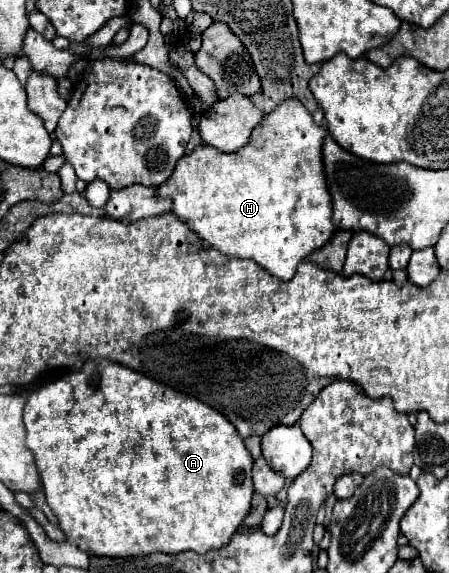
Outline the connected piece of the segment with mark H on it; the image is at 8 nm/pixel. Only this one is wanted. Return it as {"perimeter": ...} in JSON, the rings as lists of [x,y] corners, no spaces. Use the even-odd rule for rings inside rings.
{"perimeter":[[[292,97],[292,99],[288,99],[288,101],[282,101],[272,113],[268,113],[266,117],[262,117],[260,125],[252,131],[250,141],[248,141],[244,147],[240,147],[238,151],[234,151],[234,153],[220,153],[220,151],[212,149],[212,147],[200,145],[198,149],[194,149],[190,155],[184,155],[184,157],[178,161],[172,177],[170,177],[164,185],[158,187],[158,193],[160,193],[160,197],[166,197],[166,199],[172,199],[172,201],[174,201],[172,211],[174,211],[180,219],[184,219],[184,221],[190,225],[192,231],[196,231],[196,233],[200,235],[200,239],[204,241],[204,245],[206,245],[208,249],[216,249],[216,251],[220,251],[220,253],[224,253],[224,255],[228,253],[230,257],[252,259],[252,261],[256,261],[262,269],[266,269],[270,275],[276,275],[276,279],[280,279],[280,281],[290,281],[290,279],[294,277],[294,273],[296,273],[298,263],[304,261],[310,253],[314,253],[320,245],[326,245],[326,243],[330,241],[332,233],[340,231],[338,225],[334,225],[334,221],[332,221],[332,195],[328,193],[328,185],[326,185],[326,177],[324,177],[322,143],[324,143],[326,135],[328,135],[328,129],[326,129],[324,125],[316,125],[316,123],[312,121],[312,115],[306,111],[306,107],[304,107],[298,99]]]}

